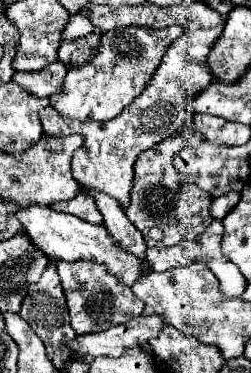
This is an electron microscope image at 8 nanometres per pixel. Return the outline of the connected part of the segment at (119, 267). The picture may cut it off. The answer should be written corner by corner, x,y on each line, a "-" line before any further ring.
20,207
16,215
22,221
32,243
40,251
46,251
48,257
62,259
62,261
86,259
86,261
104,263
108,273
112,273
126,287
132,287
134,283
138,283
138,279
144,273
150,271
150,267
146,267
146,263
142,263
142,259
134,257
132,253
122,249
118,243
114,243
104,225
90,225
90,223
86,223
86,221
74,217
74,215
58,213
52,207

